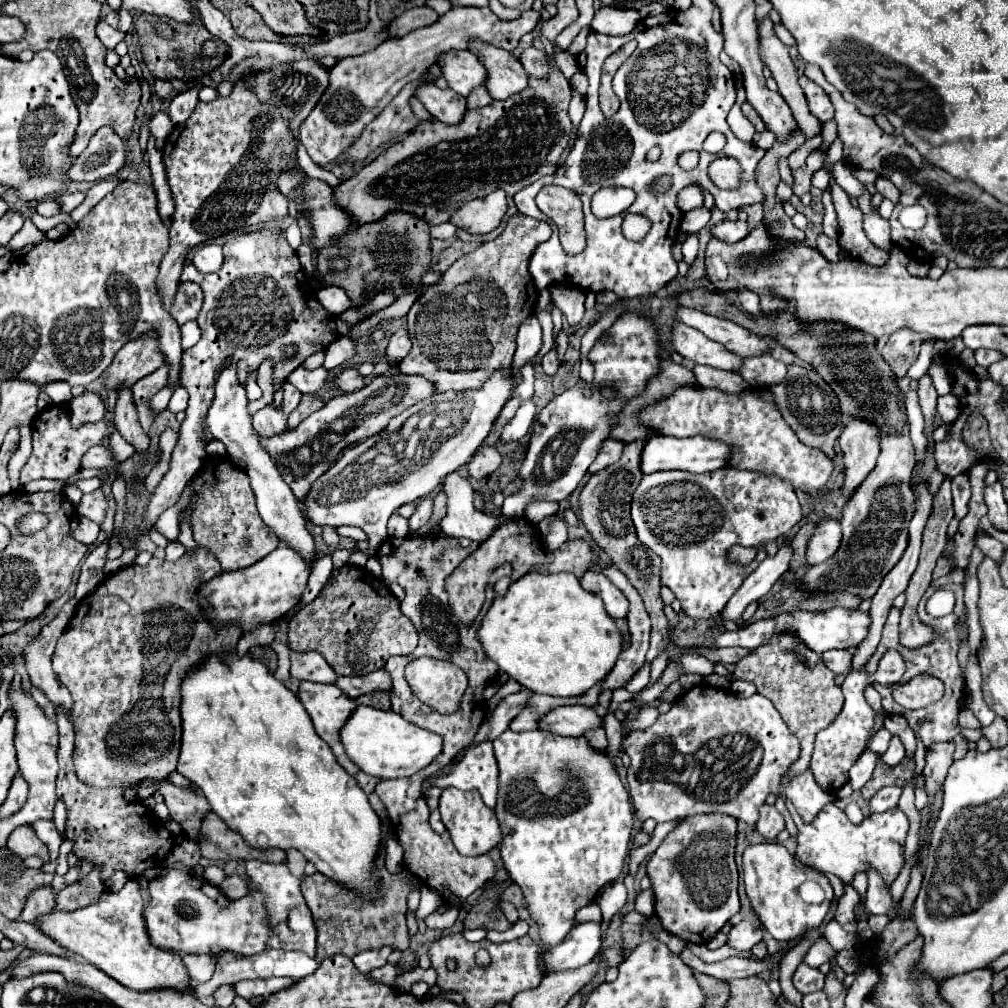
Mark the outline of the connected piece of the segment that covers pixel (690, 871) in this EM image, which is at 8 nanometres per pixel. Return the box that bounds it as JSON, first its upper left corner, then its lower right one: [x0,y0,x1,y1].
[648,814,740,944]

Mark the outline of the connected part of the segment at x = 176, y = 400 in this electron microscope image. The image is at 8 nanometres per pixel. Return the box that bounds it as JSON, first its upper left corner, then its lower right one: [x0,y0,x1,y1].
[168,388,188,414]

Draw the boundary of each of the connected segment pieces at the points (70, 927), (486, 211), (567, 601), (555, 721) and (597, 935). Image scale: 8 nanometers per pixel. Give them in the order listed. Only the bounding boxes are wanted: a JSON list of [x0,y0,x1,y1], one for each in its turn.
[[38,880,194,992],[452,190,506,234],[478,572,624,696],[540,706,602,736],[544,922,602,968]]

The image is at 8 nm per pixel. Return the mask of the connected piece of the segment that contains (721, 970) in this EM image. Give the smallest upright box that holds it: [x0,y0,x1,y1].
[680,948,770,980]

